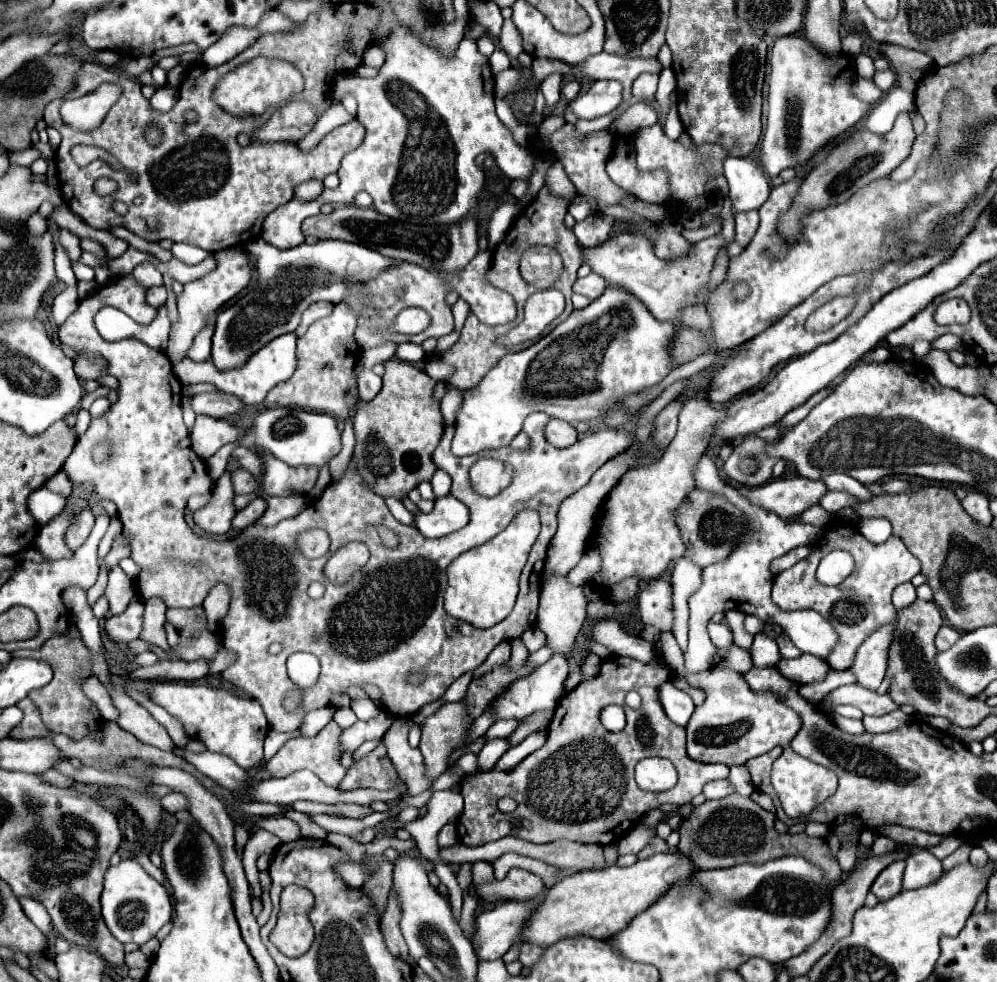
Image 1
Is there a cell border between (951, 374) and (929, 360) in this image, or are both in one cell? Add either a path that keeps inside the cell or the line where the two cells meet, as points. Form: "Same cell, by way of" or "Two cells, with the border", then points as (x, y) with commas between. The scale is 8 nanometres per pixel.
Same cell, by way of (940, 364)

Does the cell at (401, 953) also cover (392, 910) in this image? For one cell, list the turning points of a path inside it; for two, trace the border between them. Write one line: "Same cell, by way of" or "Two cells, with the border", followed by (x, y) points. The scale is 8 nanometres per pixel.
Same cell, by way of (402, 951), (398, 940)

